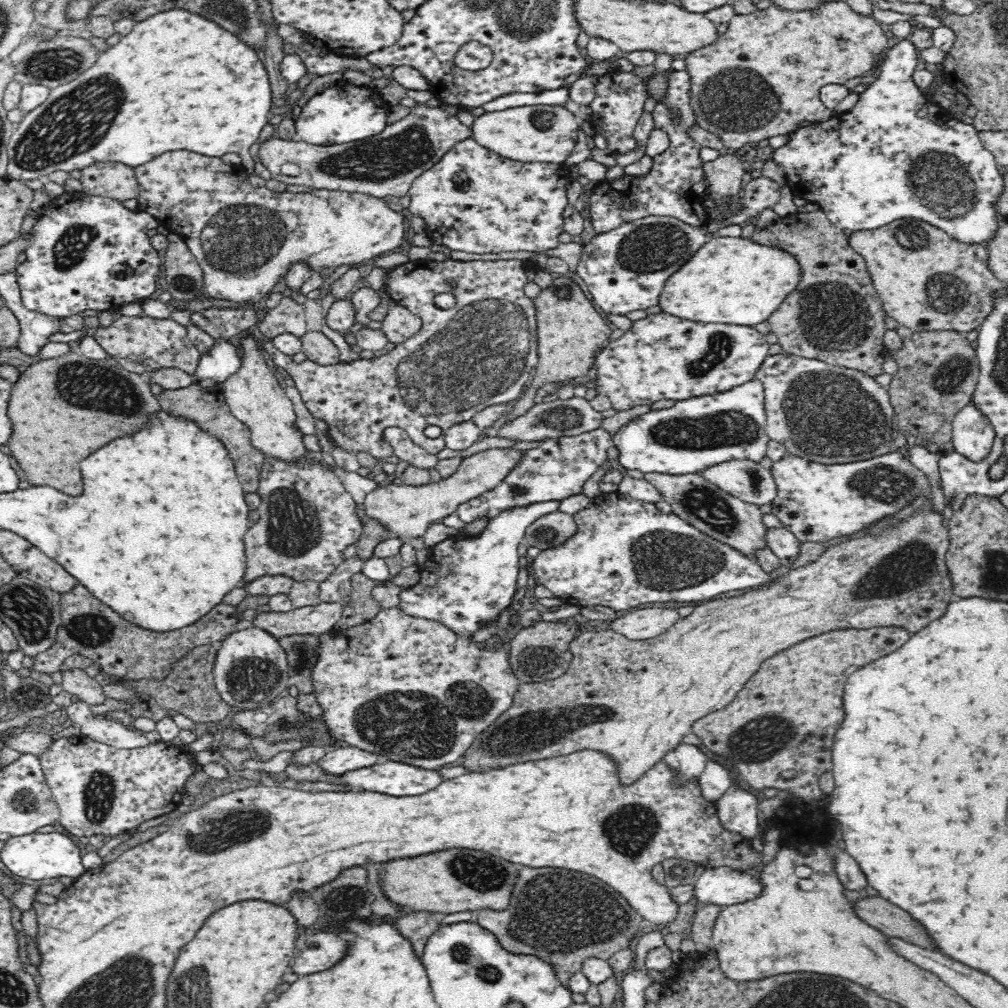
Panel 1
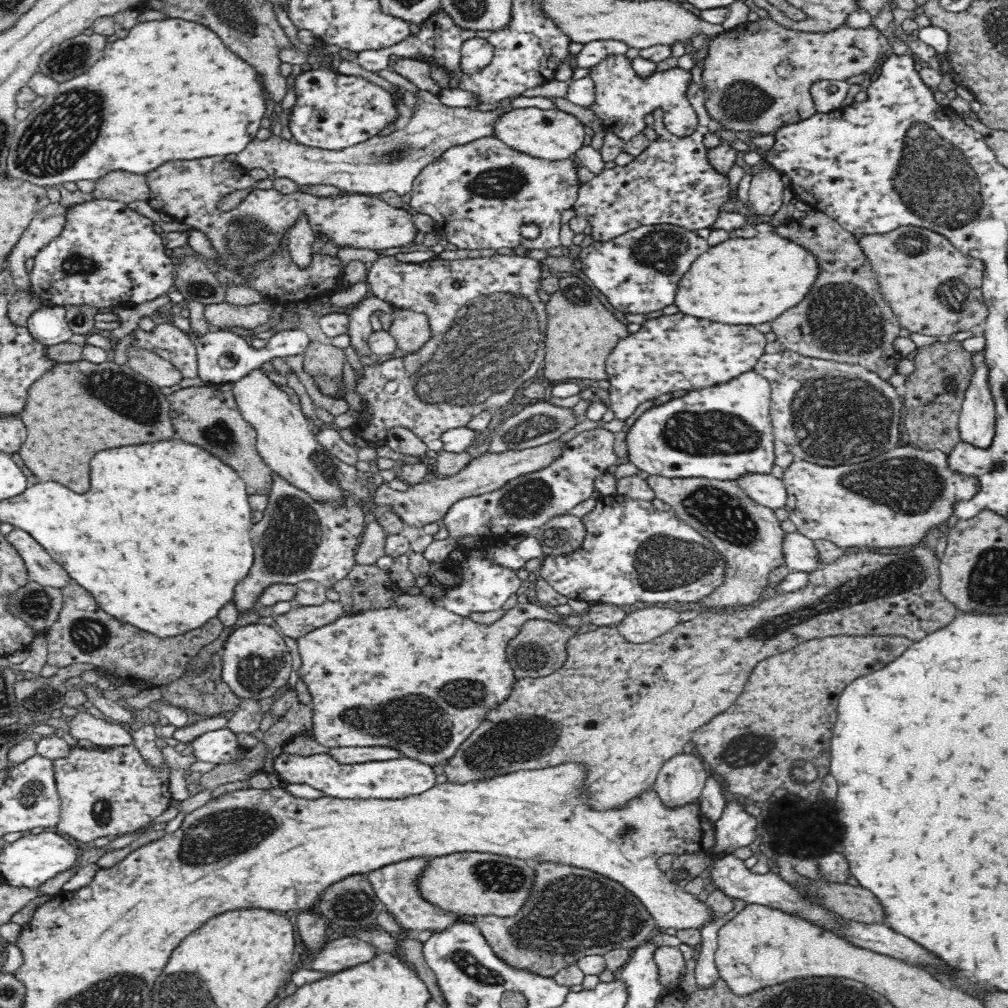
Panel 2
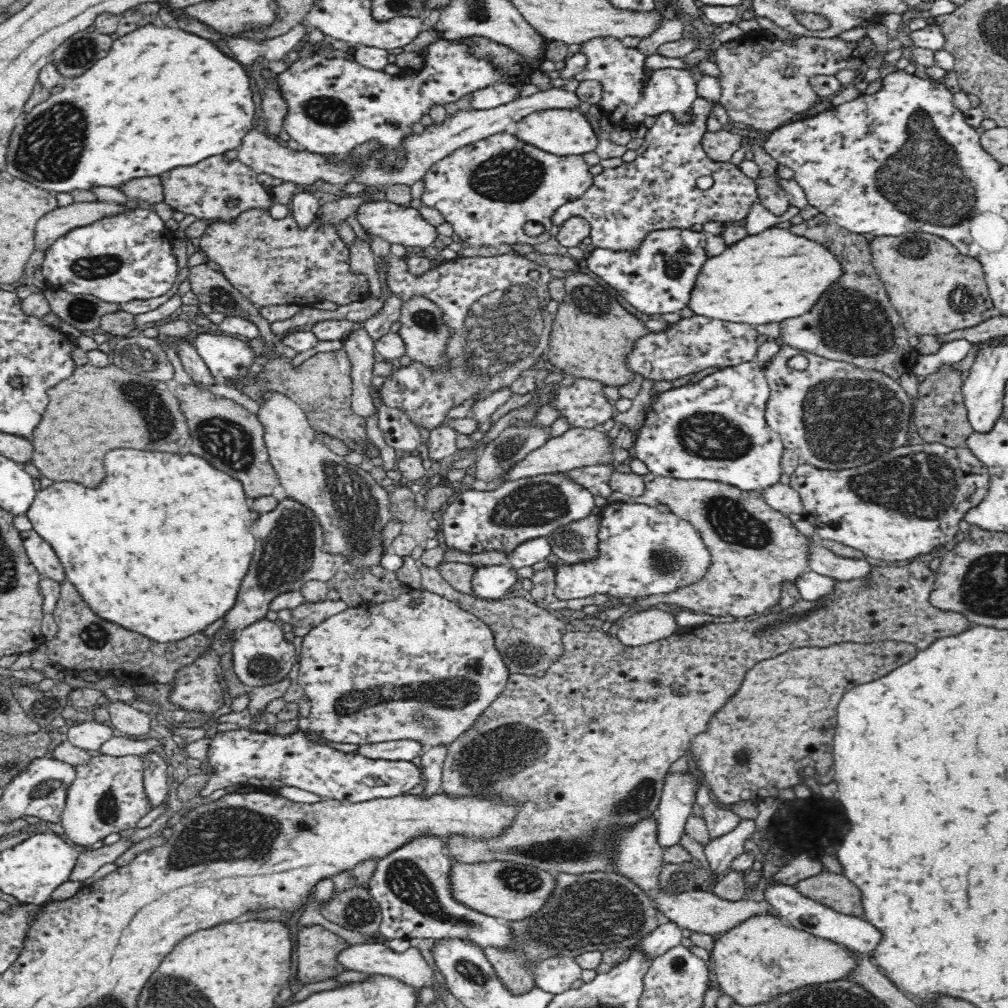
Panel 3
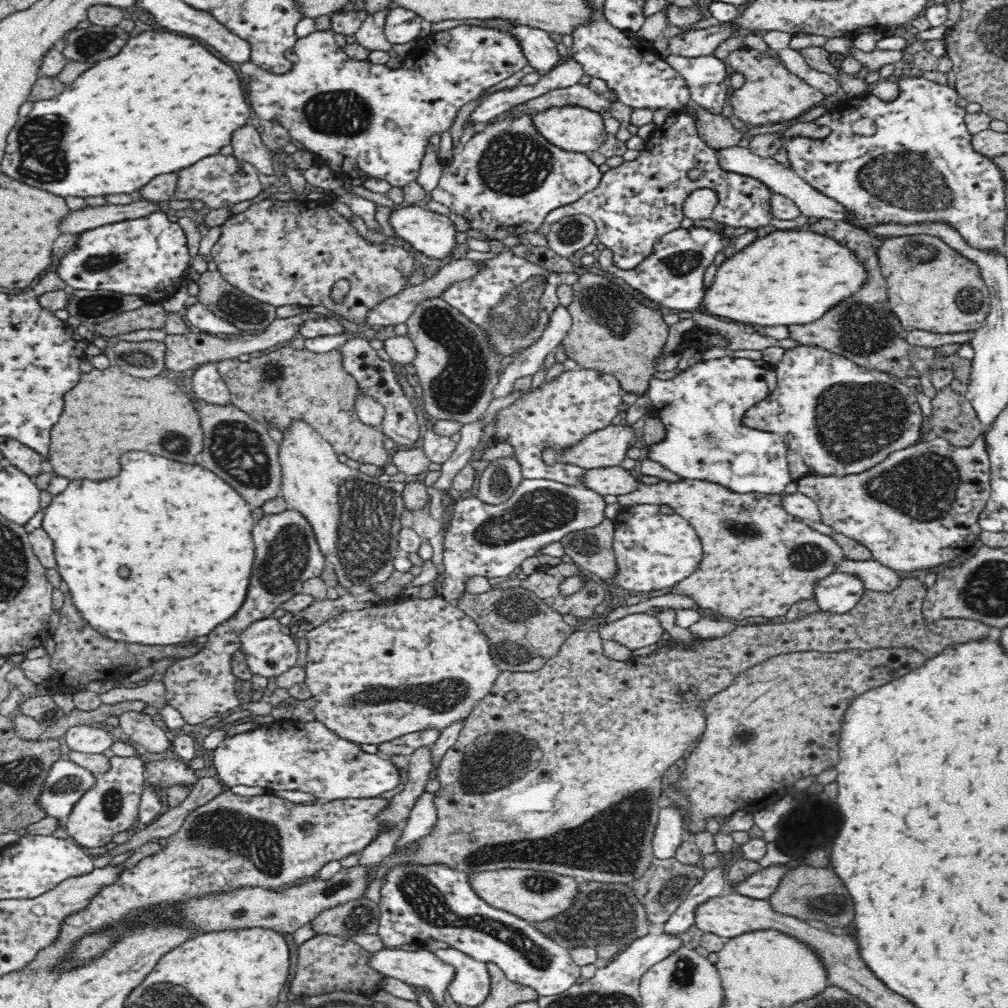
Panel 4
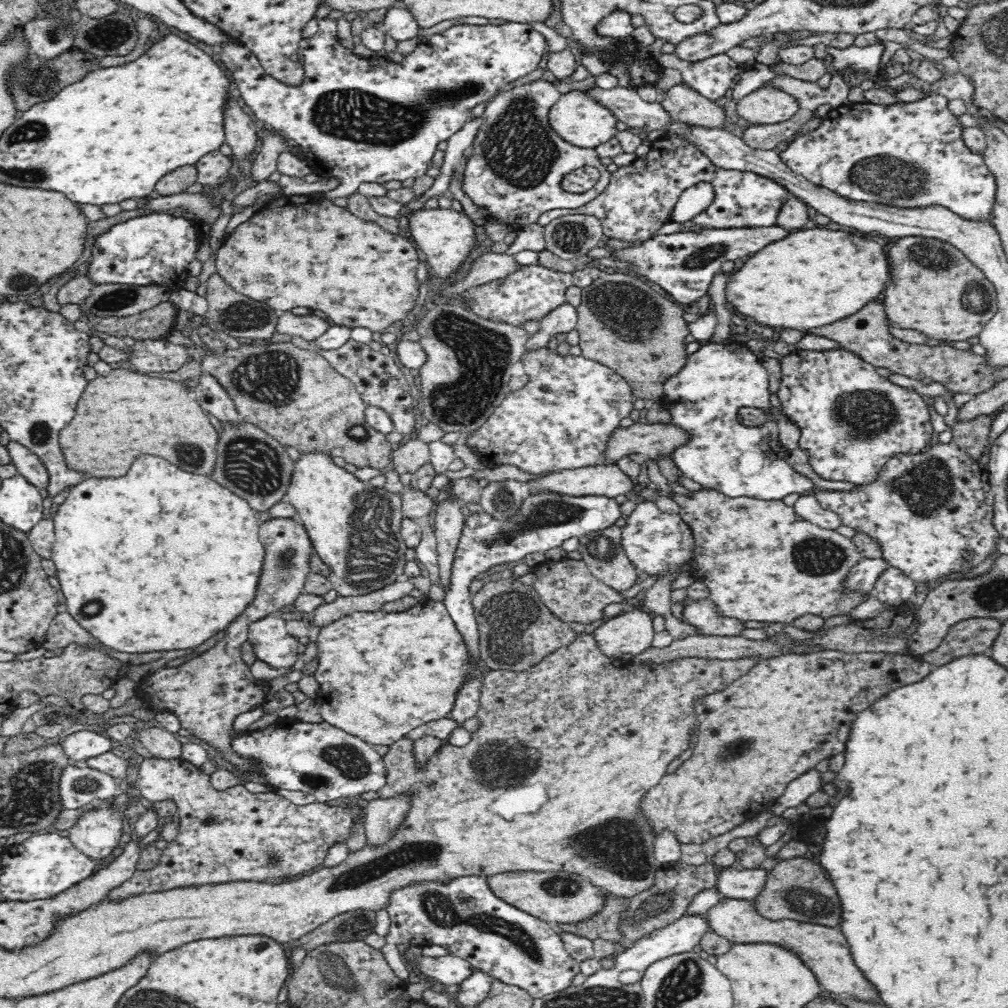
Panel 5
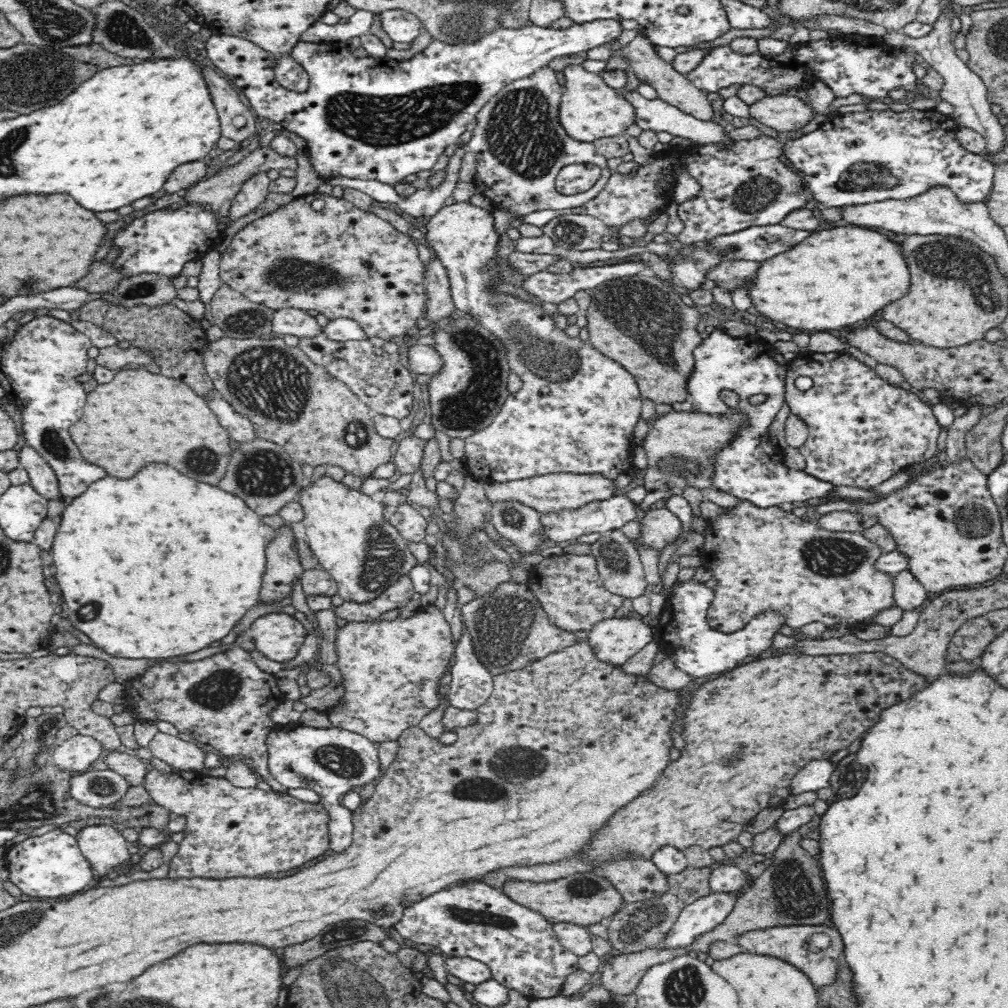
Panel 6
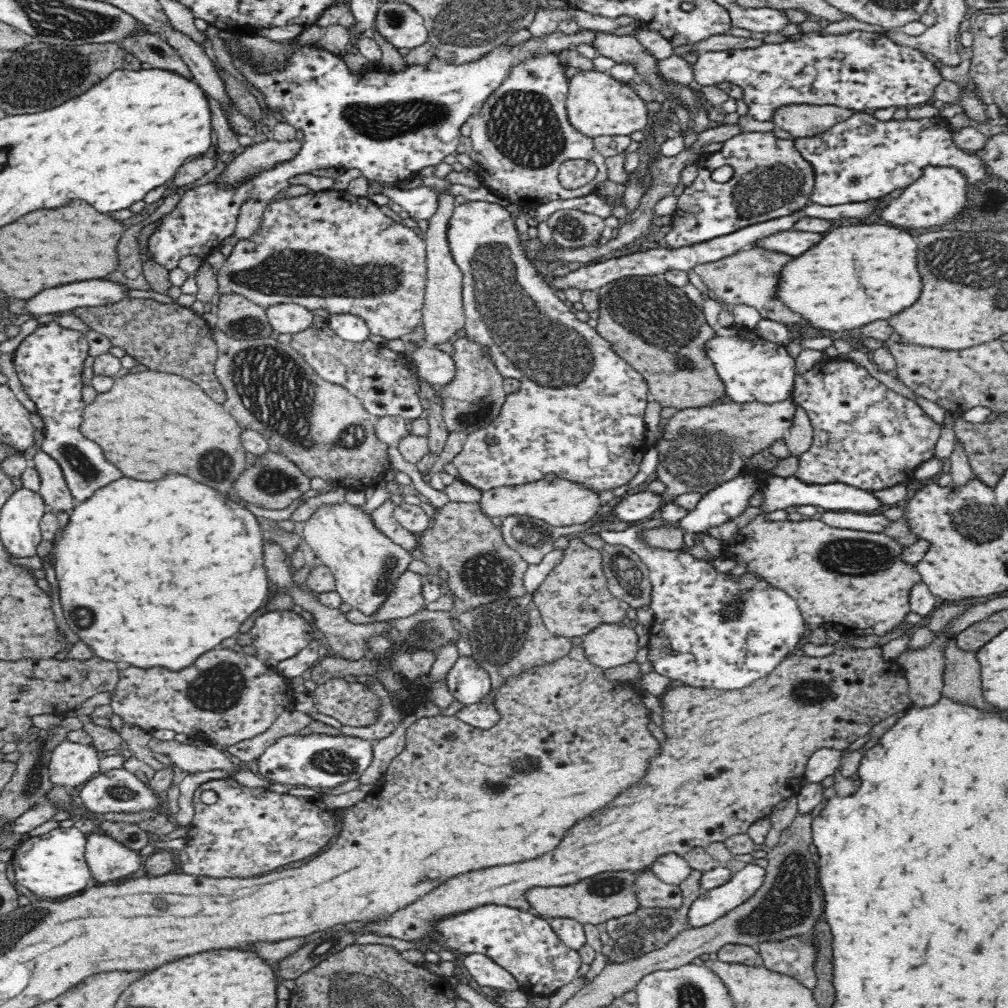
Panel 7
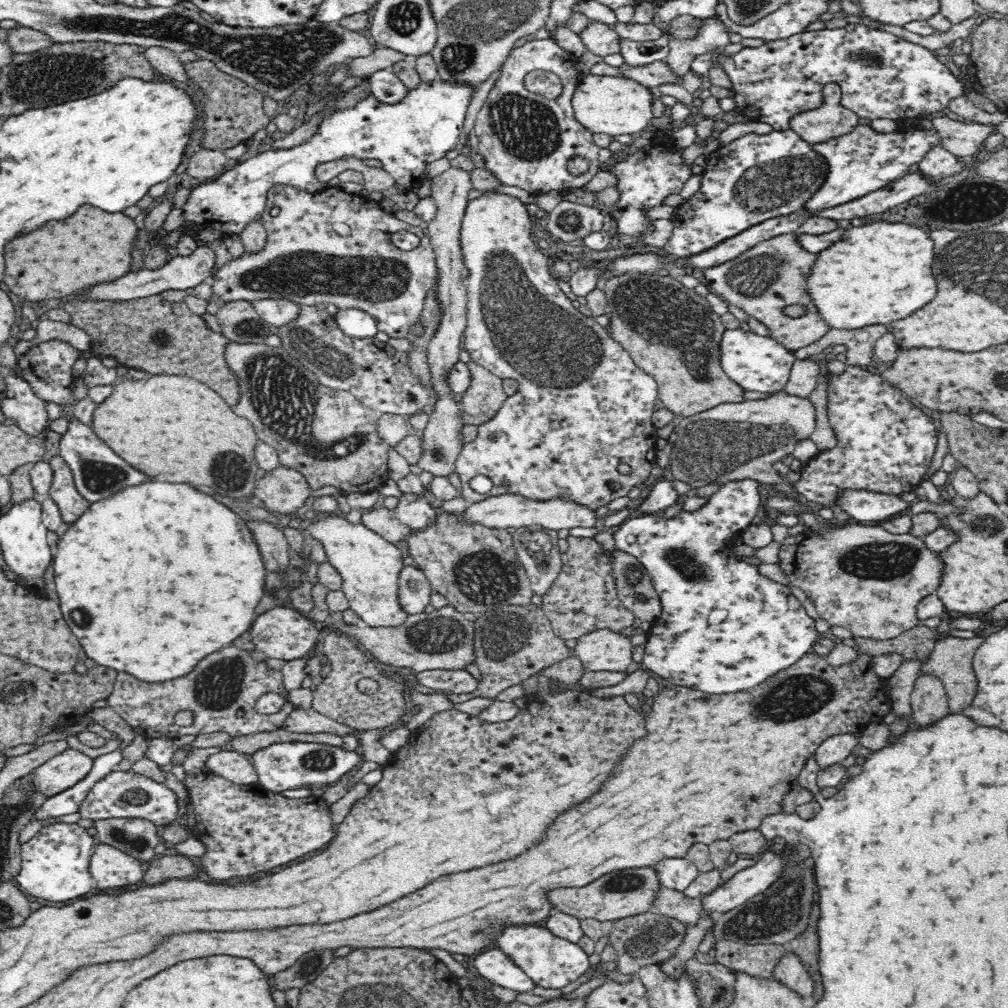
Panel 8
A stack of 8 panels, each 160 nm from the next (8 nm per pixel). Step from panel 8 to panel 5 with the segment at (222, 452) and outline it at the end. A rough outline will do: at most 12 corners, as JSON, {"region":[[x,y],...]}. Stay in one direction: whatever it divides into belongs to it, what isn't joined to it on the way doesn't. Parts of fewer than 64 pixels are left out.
{"region":[[112,369],[62,430],[122,478],[142,454],[210,476],[220,434],[180,383]]}

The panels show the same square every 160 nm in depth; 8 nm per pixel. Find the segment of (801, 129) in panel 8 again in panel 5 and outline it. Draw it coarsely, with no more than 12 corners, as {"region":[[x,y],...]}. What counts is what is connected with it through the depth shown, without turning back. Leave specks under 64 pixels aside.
{"region":[[762,86],[737,102],[752,124],[778,124],[799,109],[797,100]]}

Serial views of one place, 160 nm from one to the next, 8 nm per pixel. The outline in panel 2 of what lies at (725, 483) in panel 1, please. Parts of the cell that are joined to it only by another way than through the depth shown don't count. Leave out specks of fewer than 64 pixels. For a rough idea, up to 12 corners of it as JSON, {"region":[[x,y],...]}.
{"region":[[750,474],[736,481],[758,504],[772,510],[786,506],[782,478]]}

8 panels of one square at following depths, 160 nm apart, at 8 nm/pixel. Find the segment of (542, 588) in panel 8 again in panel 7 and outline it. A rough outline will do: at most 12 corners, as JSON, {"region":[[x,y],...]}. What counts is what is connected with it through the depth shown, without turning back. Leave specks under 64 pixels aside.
{"region":[[527,516],[501,519],[506,544],[528,564],[540,564],[572,527]]}

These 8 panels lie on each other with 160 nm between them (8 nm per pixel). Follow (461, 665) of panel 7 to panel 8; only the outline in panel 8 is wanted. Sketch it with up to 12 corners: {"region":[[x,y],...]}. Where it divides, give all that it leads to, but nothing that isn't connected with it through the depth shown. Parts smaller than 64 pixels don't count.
{"region":[[426,670],[420,685],[452,695],[479,682],[466,670]]}

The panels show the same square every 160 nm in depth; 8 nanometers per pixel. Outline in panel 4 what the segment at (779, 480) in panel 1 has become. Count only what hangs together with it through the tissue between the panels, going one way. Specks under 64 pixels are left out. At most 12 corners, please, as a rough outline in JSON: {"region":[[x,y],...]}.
{"region":[[986,431],[798,490],[898,572],[978,554]]}

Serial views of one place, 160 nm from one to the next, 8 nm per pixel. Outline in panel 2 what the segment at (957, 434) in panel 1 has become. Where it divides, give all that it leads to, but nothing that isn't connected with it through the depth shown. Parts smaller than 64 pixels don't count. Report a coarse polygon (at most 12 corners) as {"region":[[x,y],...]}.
{"region":[[990,365],[975,366],[958,422],[960,440],[990,446],[996,420]]}

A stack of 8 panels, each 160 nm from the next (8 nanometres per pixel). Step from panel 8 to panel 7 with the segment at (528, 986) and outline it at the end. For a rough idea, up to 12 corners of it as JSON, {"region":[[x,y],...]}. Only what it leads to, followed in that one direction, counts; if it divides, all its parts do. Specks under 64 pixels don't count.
{"region":[[466,954],[464,967],[481,986],[522,991],[518,977],[490,955]]}

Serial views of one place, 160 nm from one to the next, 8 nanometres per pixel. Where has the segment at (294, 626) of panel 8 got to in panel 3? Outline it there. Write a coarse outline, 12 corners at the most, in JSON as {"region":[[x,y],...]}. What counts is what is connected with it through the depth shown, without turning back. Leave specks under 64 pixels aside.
{"region":[[264,618],[238,632],[234,671],[247,689],[286,678],[296,648]]}

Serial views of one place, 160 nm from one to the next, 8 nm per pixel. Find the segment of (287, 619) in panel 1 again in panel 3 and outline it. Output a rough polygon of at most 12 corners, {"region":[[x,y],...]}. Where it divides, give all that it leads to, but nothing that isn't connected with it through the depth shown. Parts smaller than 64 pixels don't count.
{"region":[[341,599],[304,602],[287,625],[298,636],[348,609]]}

